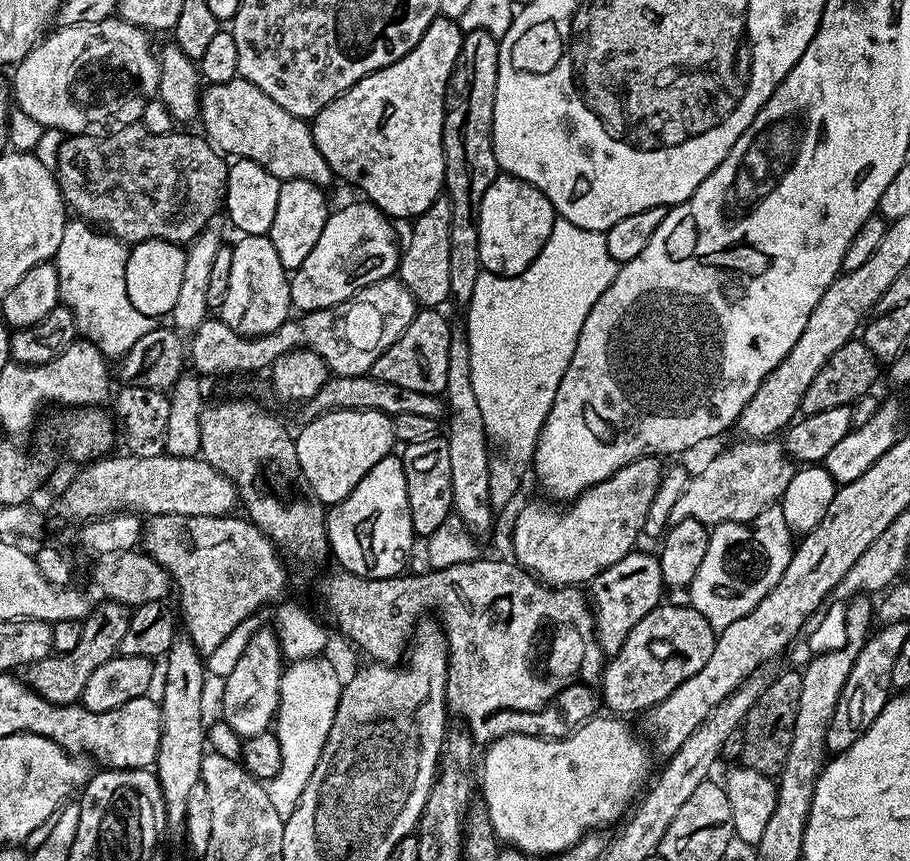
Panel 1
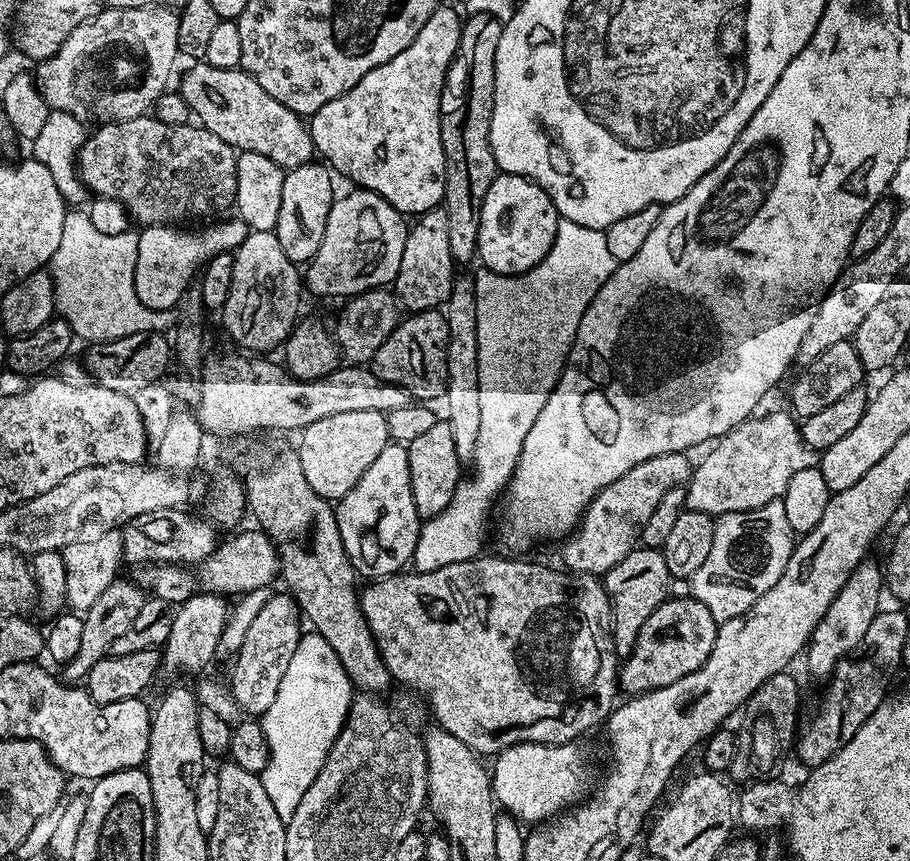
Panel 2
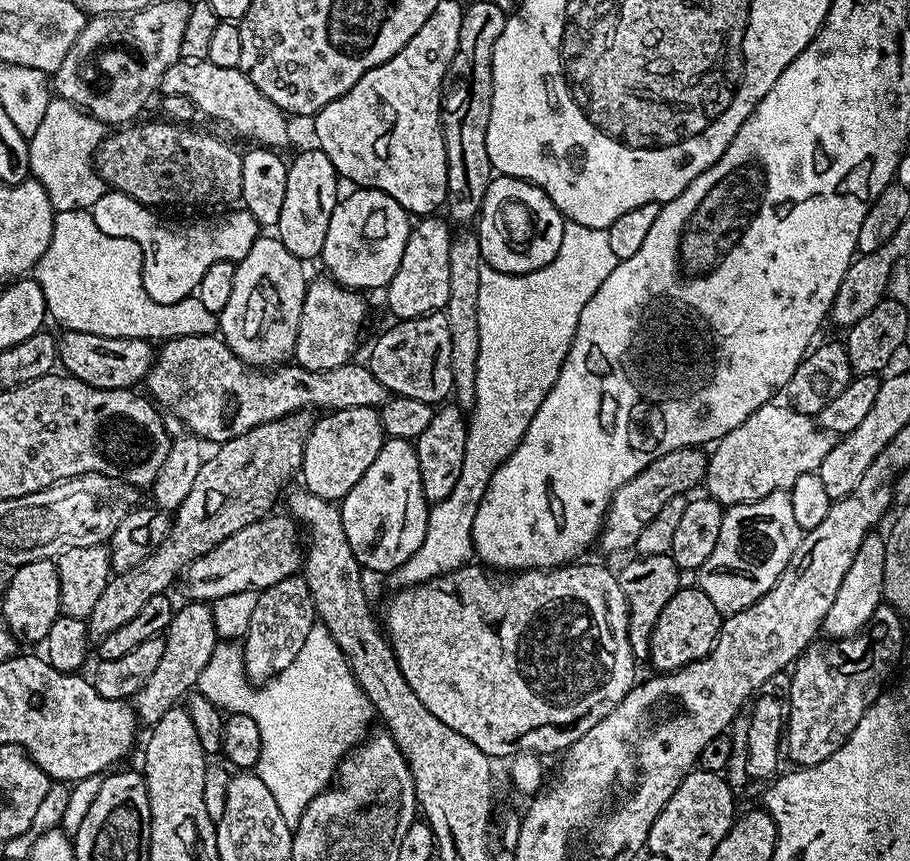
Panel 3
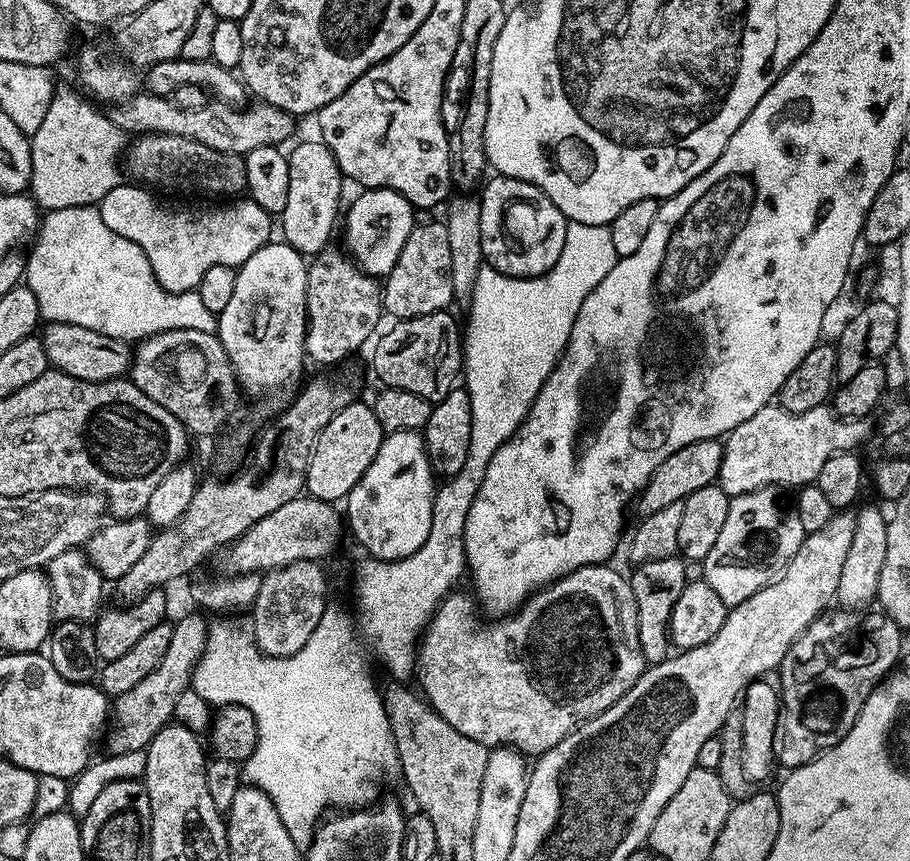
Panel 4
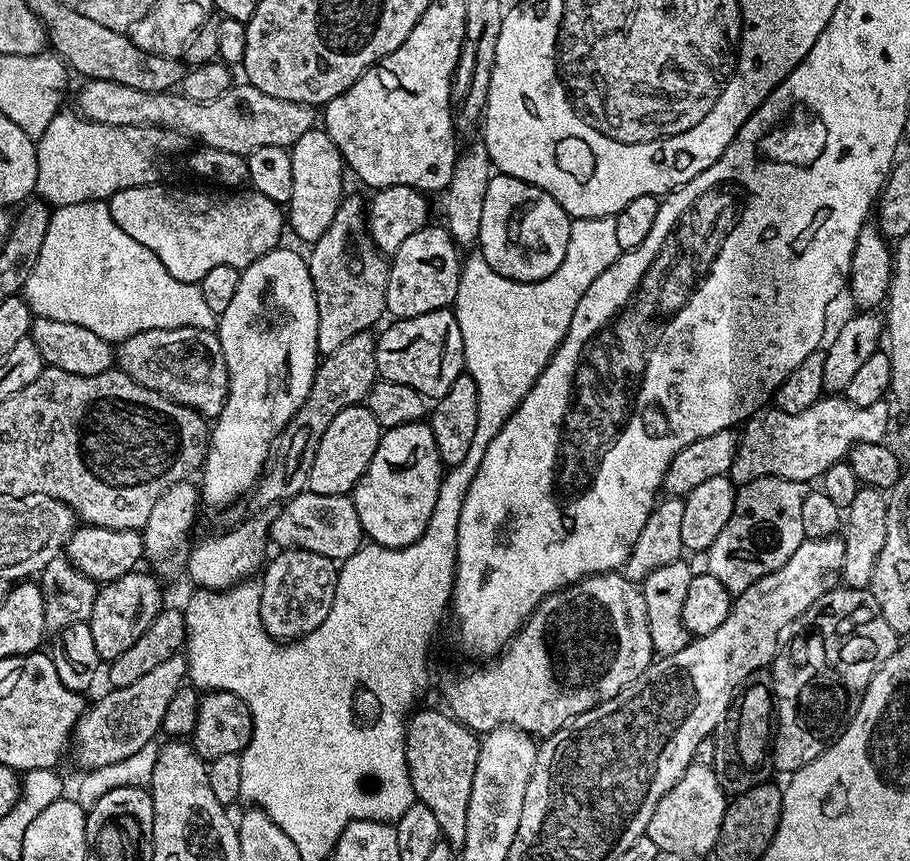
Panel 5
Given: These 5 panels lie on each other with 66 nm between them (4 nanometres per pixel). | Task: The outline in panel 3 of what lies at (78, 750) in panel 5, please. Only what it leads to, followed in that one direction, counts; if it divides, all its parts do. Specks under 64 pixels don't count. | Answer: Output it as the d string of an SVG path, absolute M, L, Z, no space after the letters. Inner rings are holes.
M192 602L187 607L188 616L178 620L180 632L172 630L164 636L162 662L158 662L158 670L146 678L146 686L142 686L134 697L134 711L141 725L156 724L166 710L177 707L199 685L202 670L206 670L206 662L210 662L210 654L214 654L216 649L218 637L211 607L204 602Z

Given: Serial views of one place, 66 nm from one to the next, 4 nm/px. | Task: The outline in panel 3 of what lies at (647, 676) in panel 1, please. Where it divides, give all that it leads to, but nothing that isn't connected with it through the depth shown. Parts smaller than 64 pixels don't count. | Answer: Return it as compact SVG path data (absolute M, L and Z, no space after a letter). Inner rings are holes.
M699 586L694 588L679 588L666 602L666 610L658 614L658 622L650 633L652 638L652 650L650 664L653 664L657 673L676 672L693 664L695 660L703 660L716 645L716 637L720 635L722 614L706 598L706 594Z

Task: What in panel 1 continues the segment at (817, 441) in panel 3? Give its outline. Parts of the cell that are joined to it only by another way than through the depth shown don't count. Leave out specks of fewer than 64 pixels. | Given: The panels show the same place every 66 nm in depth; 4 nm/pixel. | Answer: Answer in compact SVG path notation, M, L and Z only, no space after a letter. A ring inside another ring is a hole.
M779 439L739 441L733 448L720 452L700 473L689 479L682 498L672 511L672 524L686 518L715 526L726 522L750 522L762 514L762 510L773 507L783 496L794 471L793 461Z

